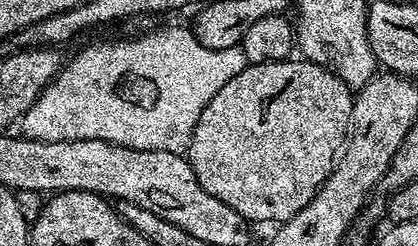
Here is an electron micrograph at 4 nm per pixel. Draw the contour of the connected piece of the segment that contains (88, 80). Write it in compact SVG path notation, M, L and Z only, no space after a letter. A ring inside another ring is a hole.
M175 26L172 30L159 30L156 34L143 34L140 38L131 38L128 42L107 42L104 46L87 46L75 55L66 59L65 65L57 77L41 92L41 96L23 113L21 119L22 137L36 138L42 142L72 142L73 140L105 140L118 146L138 146L140 148L186 148L191 144L191 137L197 128L197 120L201 120L201 112L205 112L205 104L233 80L248 65L247 57L243 54L242 45L229 48L205 48L193 37L190 29L182 30Z

